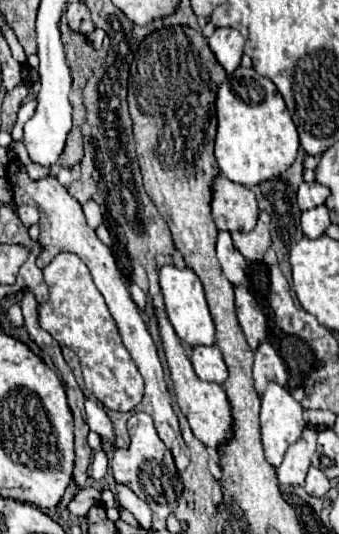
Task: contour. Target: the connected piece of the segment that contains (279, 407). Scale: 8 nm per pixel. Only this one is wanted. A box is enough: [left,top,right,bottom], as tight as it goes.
[261,382,305,466]

